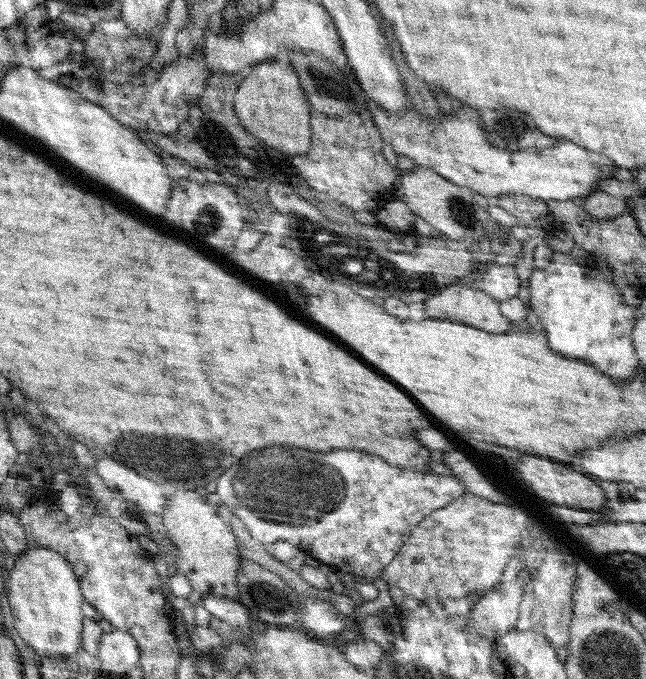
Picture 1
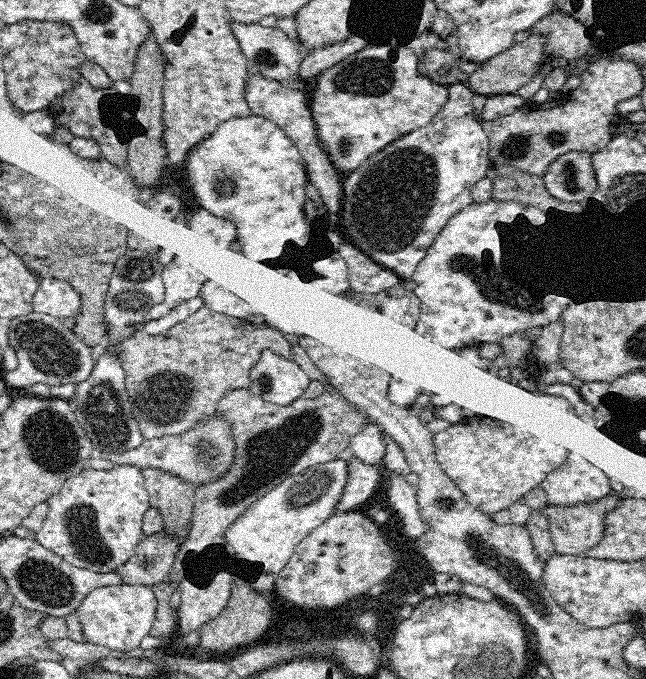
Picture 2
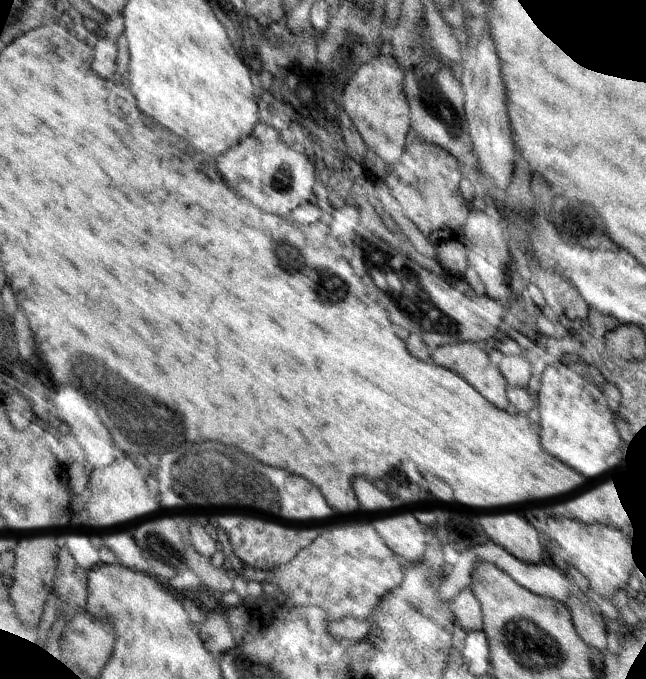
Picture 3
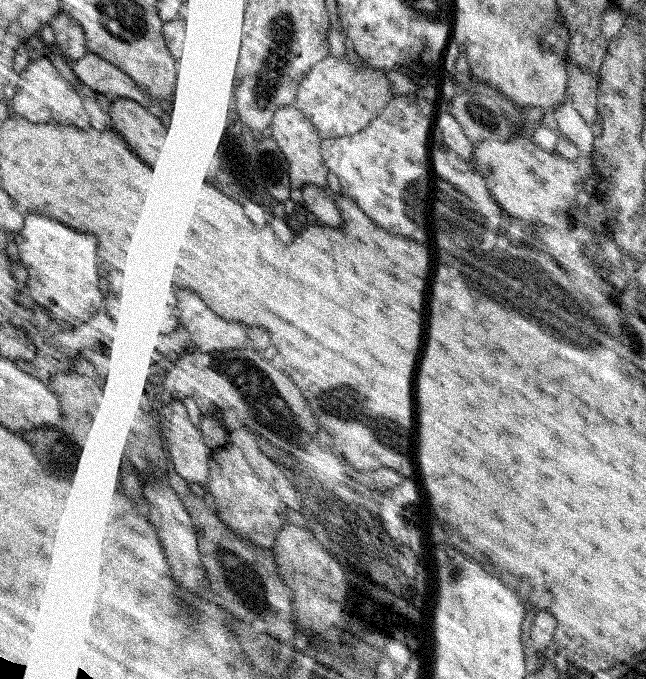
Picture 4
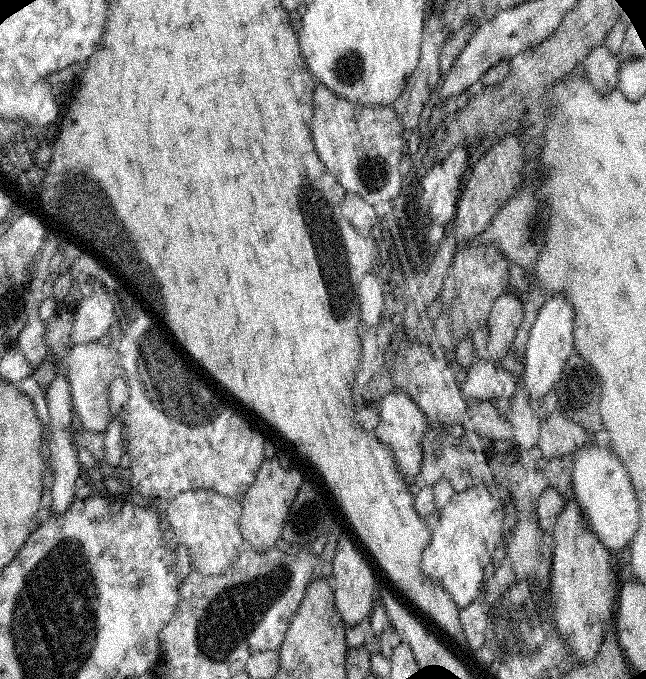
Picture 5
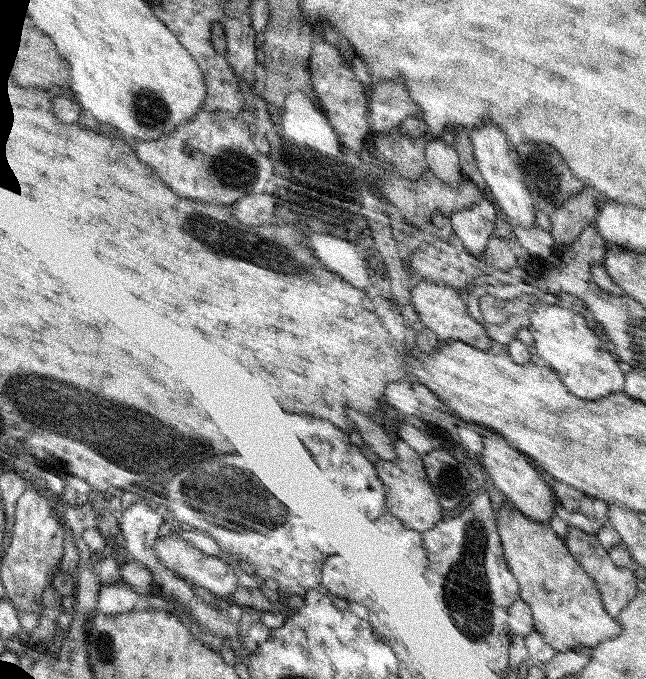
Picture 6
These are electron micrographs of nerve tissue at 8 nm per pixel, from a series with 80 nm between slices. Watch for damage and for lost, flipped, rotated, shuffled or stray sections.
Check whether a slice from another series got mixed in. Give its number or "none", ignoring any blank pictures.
2

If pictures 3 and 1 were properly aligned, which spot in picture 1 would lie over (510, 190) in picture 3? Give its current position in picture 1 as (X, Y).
(426, 133)

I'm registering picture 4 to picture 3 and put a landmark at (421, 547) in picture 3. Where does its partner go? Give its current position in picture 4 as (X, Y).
(269, 115)

